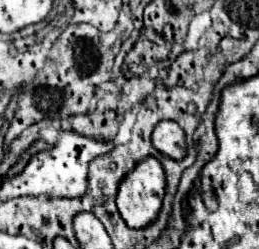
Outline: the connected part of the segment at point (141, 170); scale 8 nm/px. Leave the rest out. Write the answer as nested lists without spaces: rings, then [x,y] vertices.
[[[155,157],[143,159],[119,185],[117,209],[133,229],[149,227],[163,207],[165,171]]]

